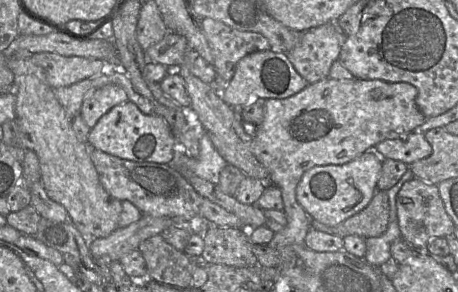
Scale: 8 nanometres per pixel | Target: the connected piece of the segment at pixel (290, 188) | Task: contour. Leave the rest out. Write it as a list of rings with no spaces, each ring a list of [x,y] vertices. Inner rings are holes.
[[[325,78],[313,84],[309,84],[305,89],[296,93],[295,95],[285,98],[285,99],[267,99],[265,100],[264,107],[264,119],[263,122],[257,127],[251,127],[252,131],[252,152],[258,161],[265,167],[269,174],[269,182],[271,185],[278,187],[282,193],[283,203],[284,203],[284,213],[287,217],[286,227],[275,233],[273,239],[268,244],[273,249],[281,249],[285,246],[292,244],[302,244],[304,245],[305,238],[308,232],[312,229],[311,219],[298,203],[296,198],[296,188],[303,176],[303,174],[309,169],[315,166],[324,165],[343,165],[346,164],[367,151],[374,150],[375,146],[382,141],[389,139],[398,139],[402,136],[407,136],[408,134],[419,130],[421,125],[423,125],[428,119],[427,117],[418,109],[416,104],[416,98],[418,95],[418,90],[409,83],[389,83],[382,80],[334,80],[331,78]]]

